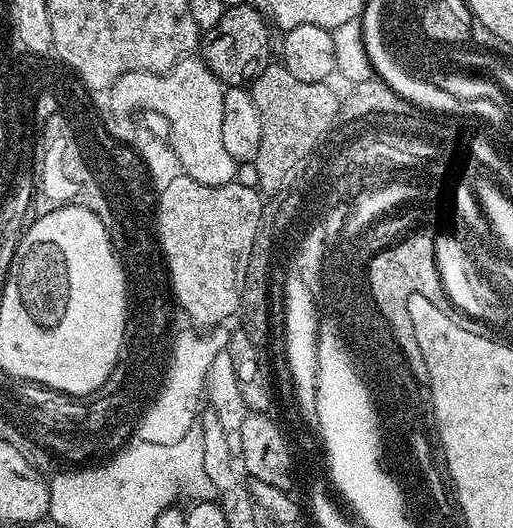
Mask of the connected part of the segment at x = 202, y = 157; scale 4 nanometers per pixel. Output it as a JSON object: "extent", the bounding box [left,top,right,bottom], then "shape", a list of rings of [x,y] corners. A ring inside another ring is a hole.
{"extent":[114,56,237,186],"shape":[[[192,56],[182,58],[172,70],[165,74],[153,72],[129,72],[128,78],[123,78],[116,86],[114,103],[125,116],[132,115],[133,110],[144,112],[152,110],[160,113],[168,121],[171,129],[170,141],[177,160],[183,166],[183,174],[188,178],[197,180],[206,186],[224,186],[236,181],[237,161],[225,150],[224,141],[221,140],[221,124],[224,115],[225,100],[223,99],[224,85],[219,77],[207,67],[202,57]]]}

